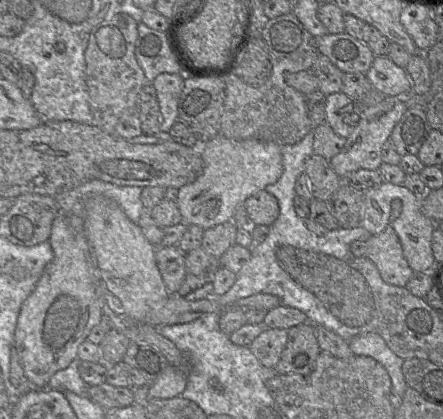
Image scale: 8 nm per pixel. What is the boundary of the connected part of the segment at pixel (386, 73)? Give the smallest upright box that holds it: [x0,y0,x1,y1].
[366,56,412,95]

